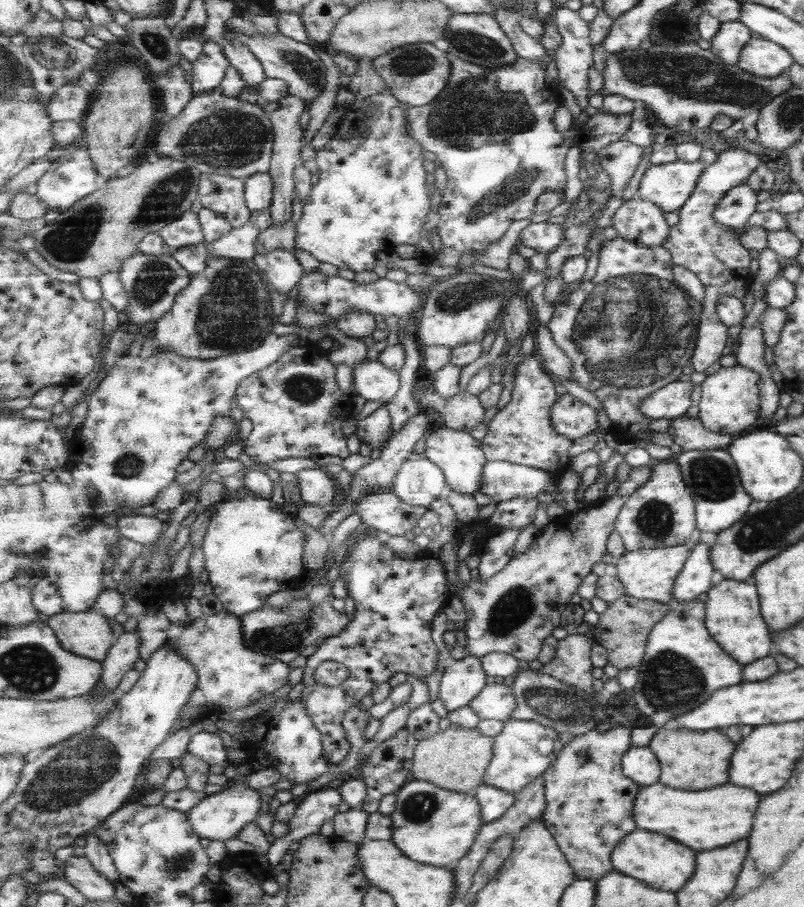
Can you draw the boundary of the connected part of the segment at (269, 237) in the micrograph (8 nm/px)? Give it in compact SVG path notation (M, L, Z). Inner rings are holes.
M288 220L280 225L271 224L264 231L259 232L257 236L258 254L267 254L268 252L285 248L293 251L296 249L296 223Z

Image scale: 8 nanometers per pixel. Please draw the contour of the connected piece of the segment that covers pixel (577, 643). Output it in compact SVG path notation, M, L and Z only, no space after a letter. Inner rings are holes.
M592 627L586 635L568 634L558 641L554 656L543 663L542 672L594 696L592 651L595 642Z

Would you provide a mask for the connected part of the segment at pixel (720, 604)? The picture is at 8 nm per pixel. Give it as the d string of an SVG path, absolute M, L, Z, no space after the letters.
M724 578L711 586L706 594L704 627L709 636L735 662L745 665L772 653L771 634L760 615L758 593L754 584Z

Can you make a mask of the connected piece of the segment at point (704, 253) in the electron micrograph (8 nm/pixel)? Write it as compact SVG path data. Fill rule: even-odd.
M737 146L716 154L715 160L703 168L695 183L695 190L689 200L679 210L679 222L671 227L667 240L662 244L671 252L674 264L687 268L703 286L701 318L698 320L698 340L695 356L687 361L694 372L712 370L725 351L727 326L718 319L717 303L721 296L731 296L741 301L753 280L749 271L750 254L743 248L734 234L734 229L723 226L714 220L713 212L717 202L730 190L745 182L749 174L760 164L759 158Z

